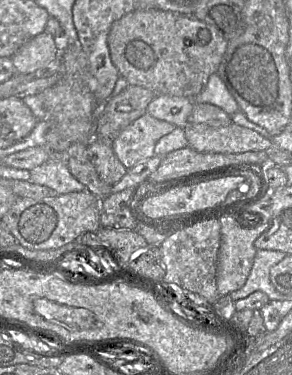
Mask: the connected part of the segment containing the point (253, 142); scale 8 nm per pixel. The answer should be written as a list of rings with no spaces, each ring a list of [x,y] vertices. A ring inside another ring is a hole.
[[[188,121],[184,132],[188,146],[202,153],[268,151],[274,147],[271,138],[233,122],[224,127],[213,127]]]

